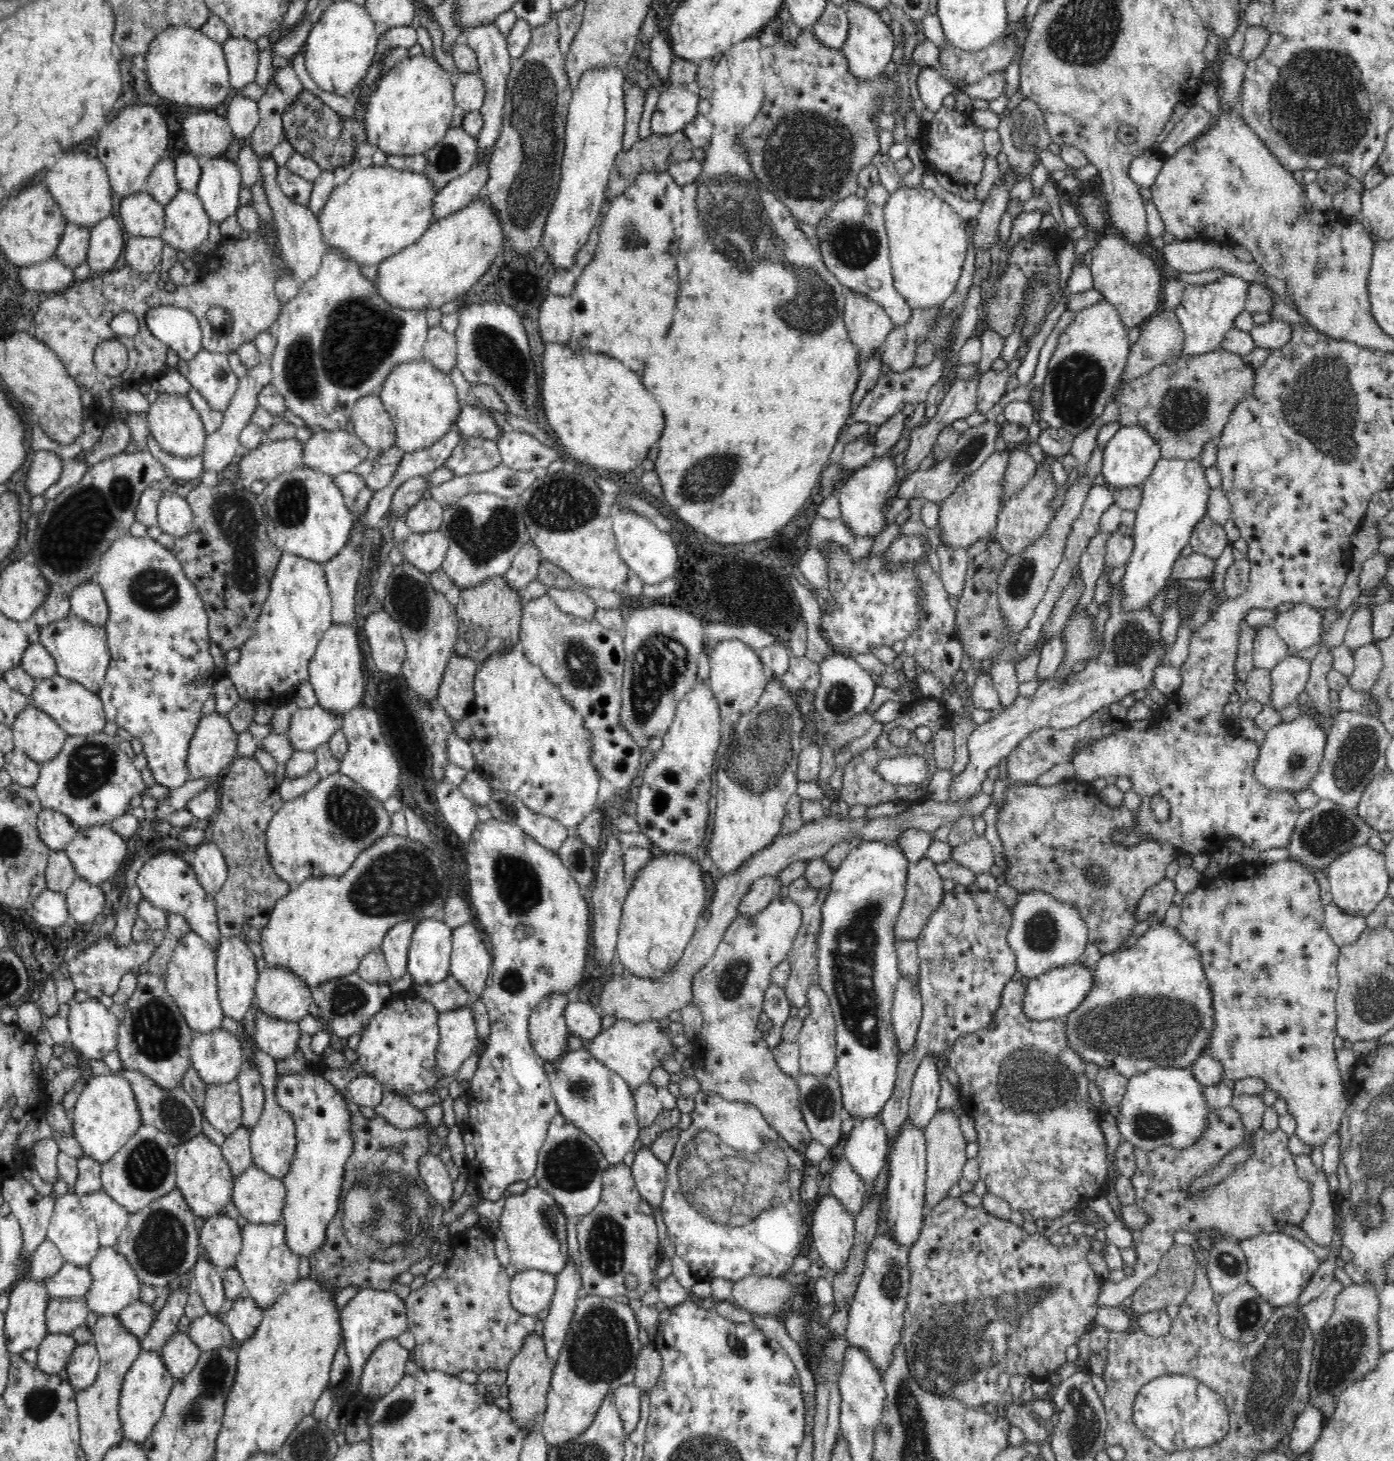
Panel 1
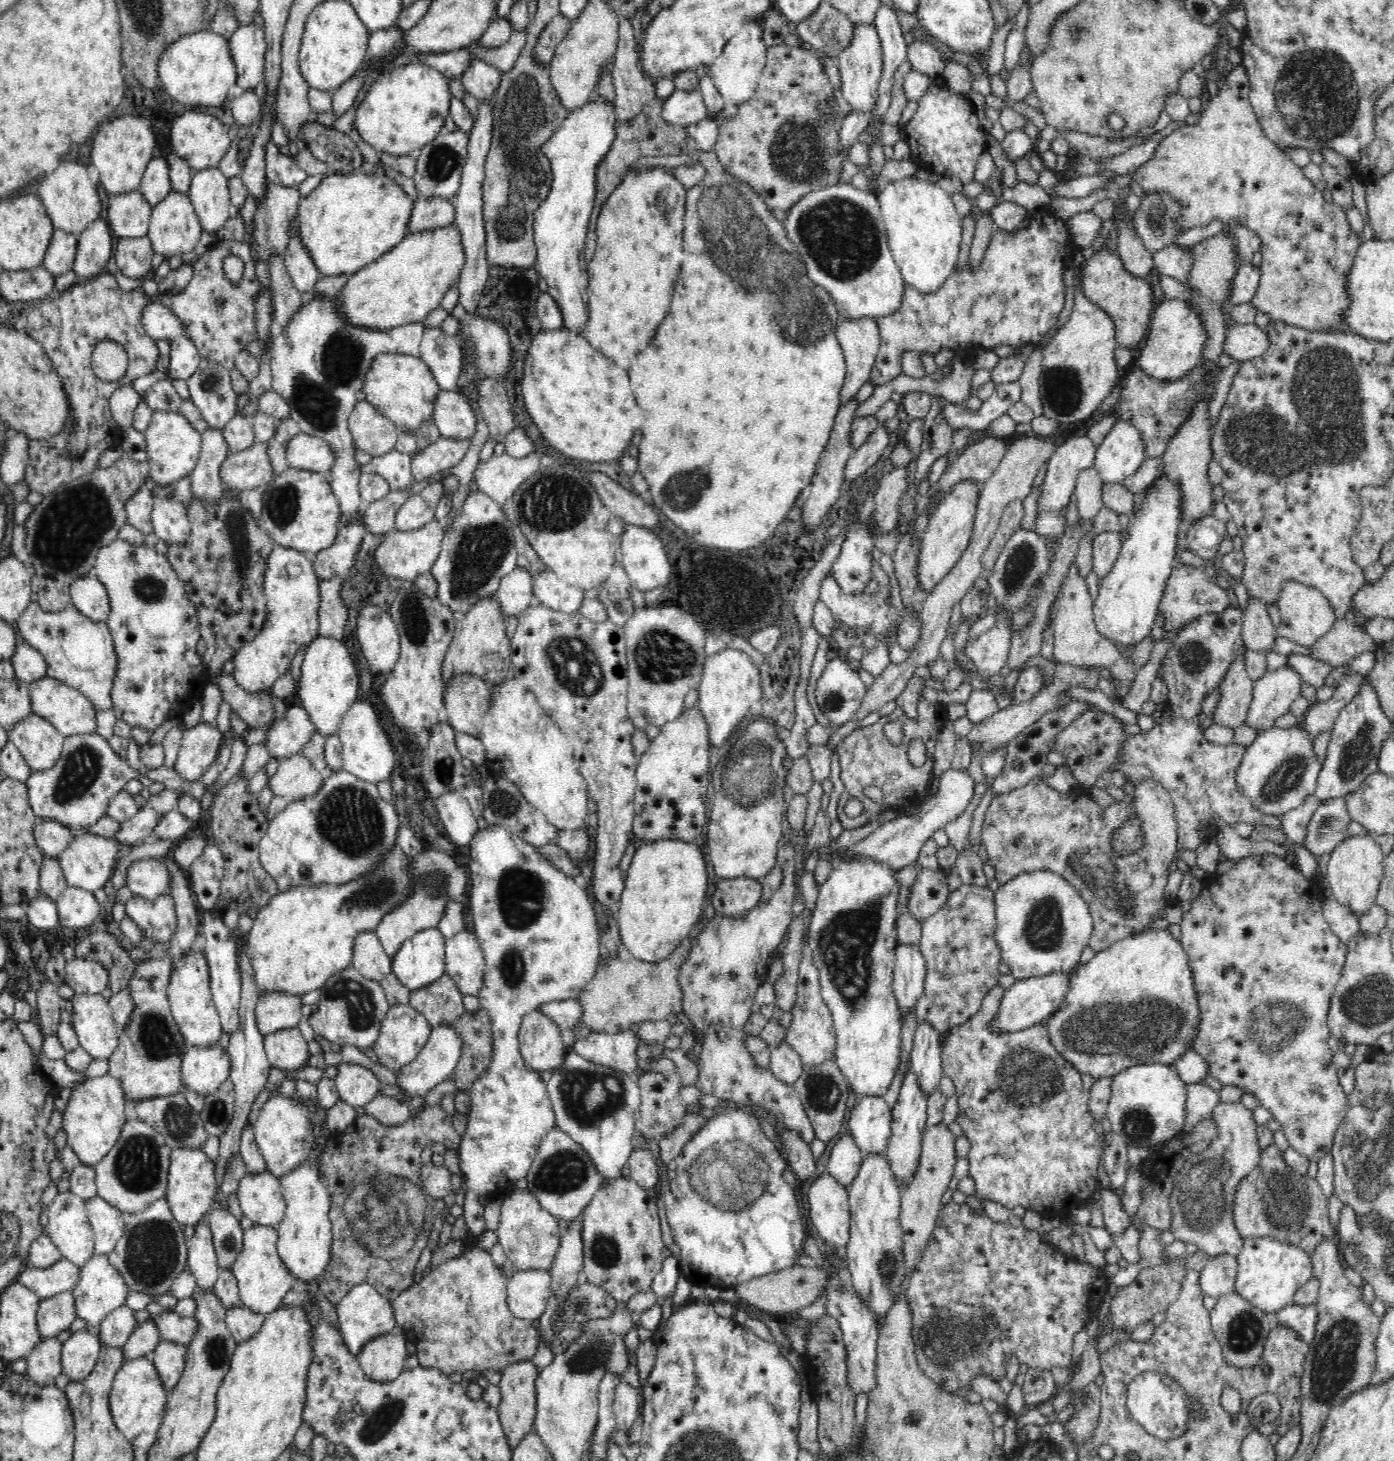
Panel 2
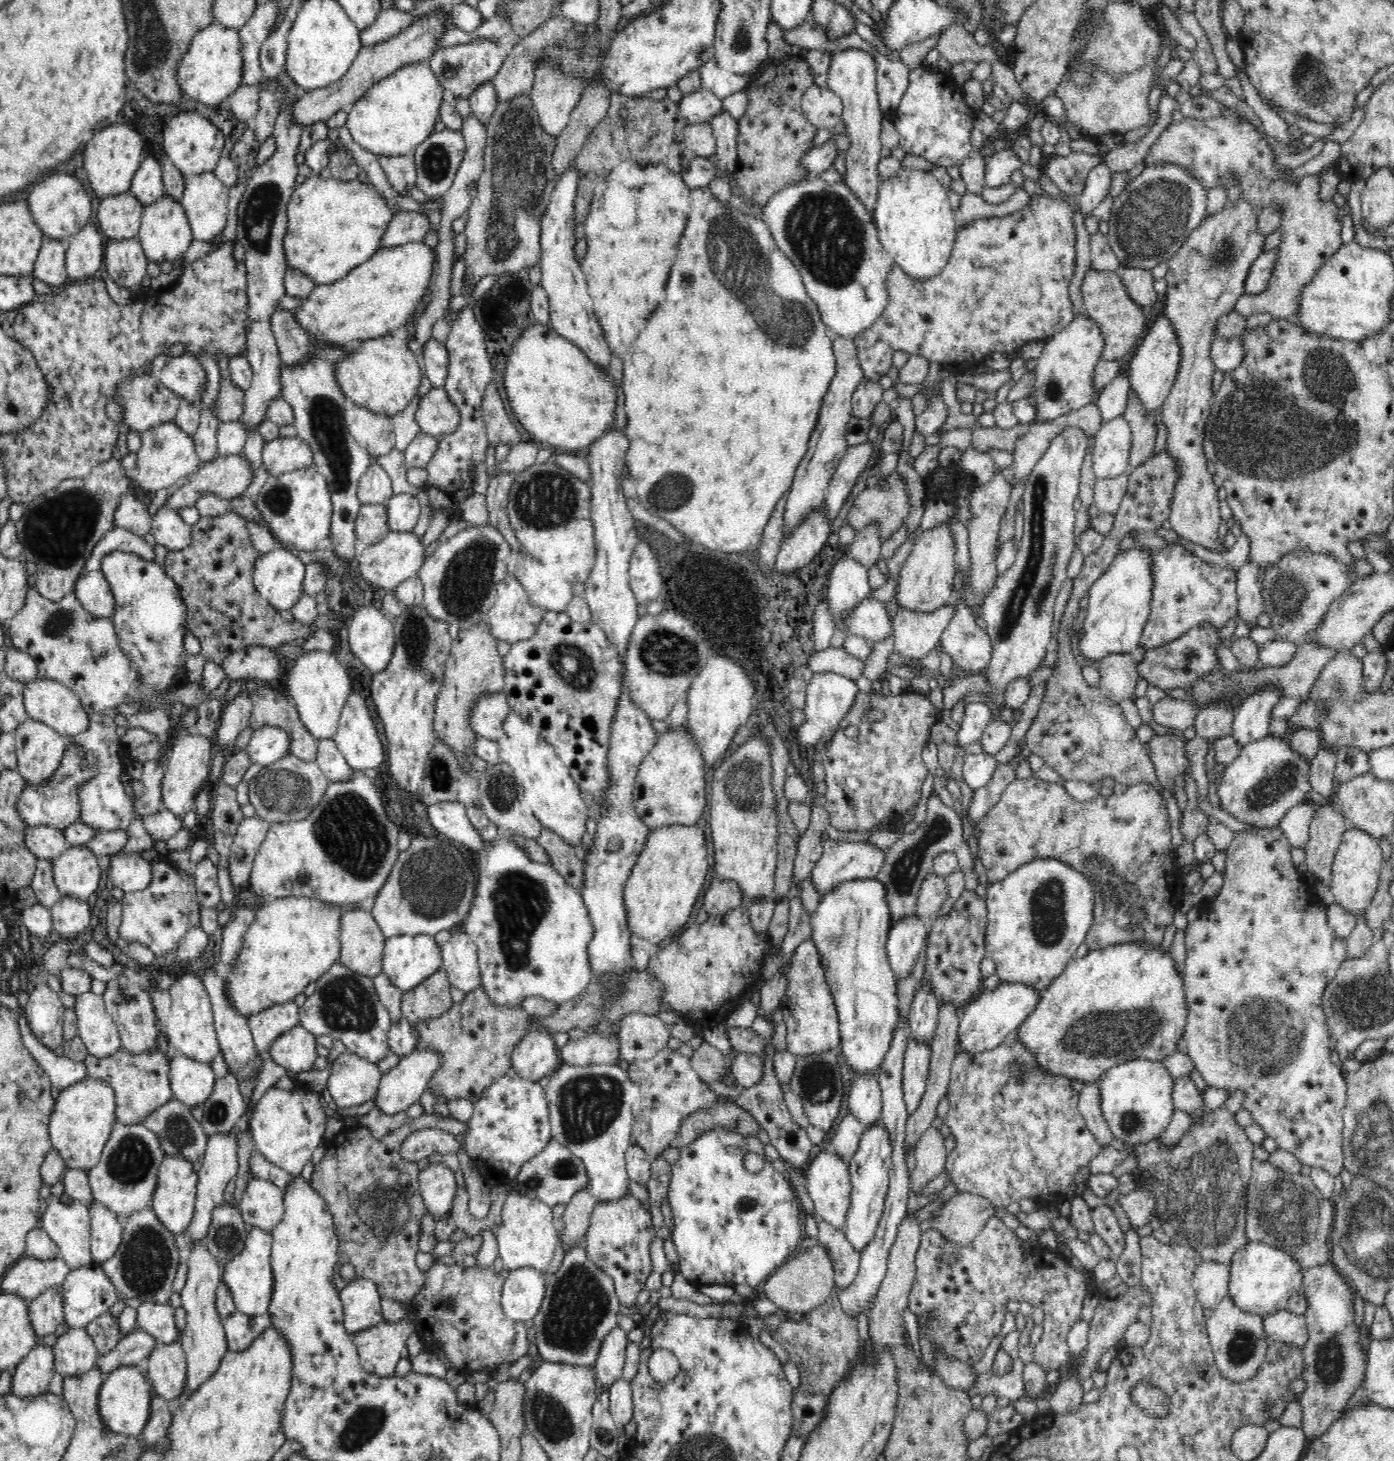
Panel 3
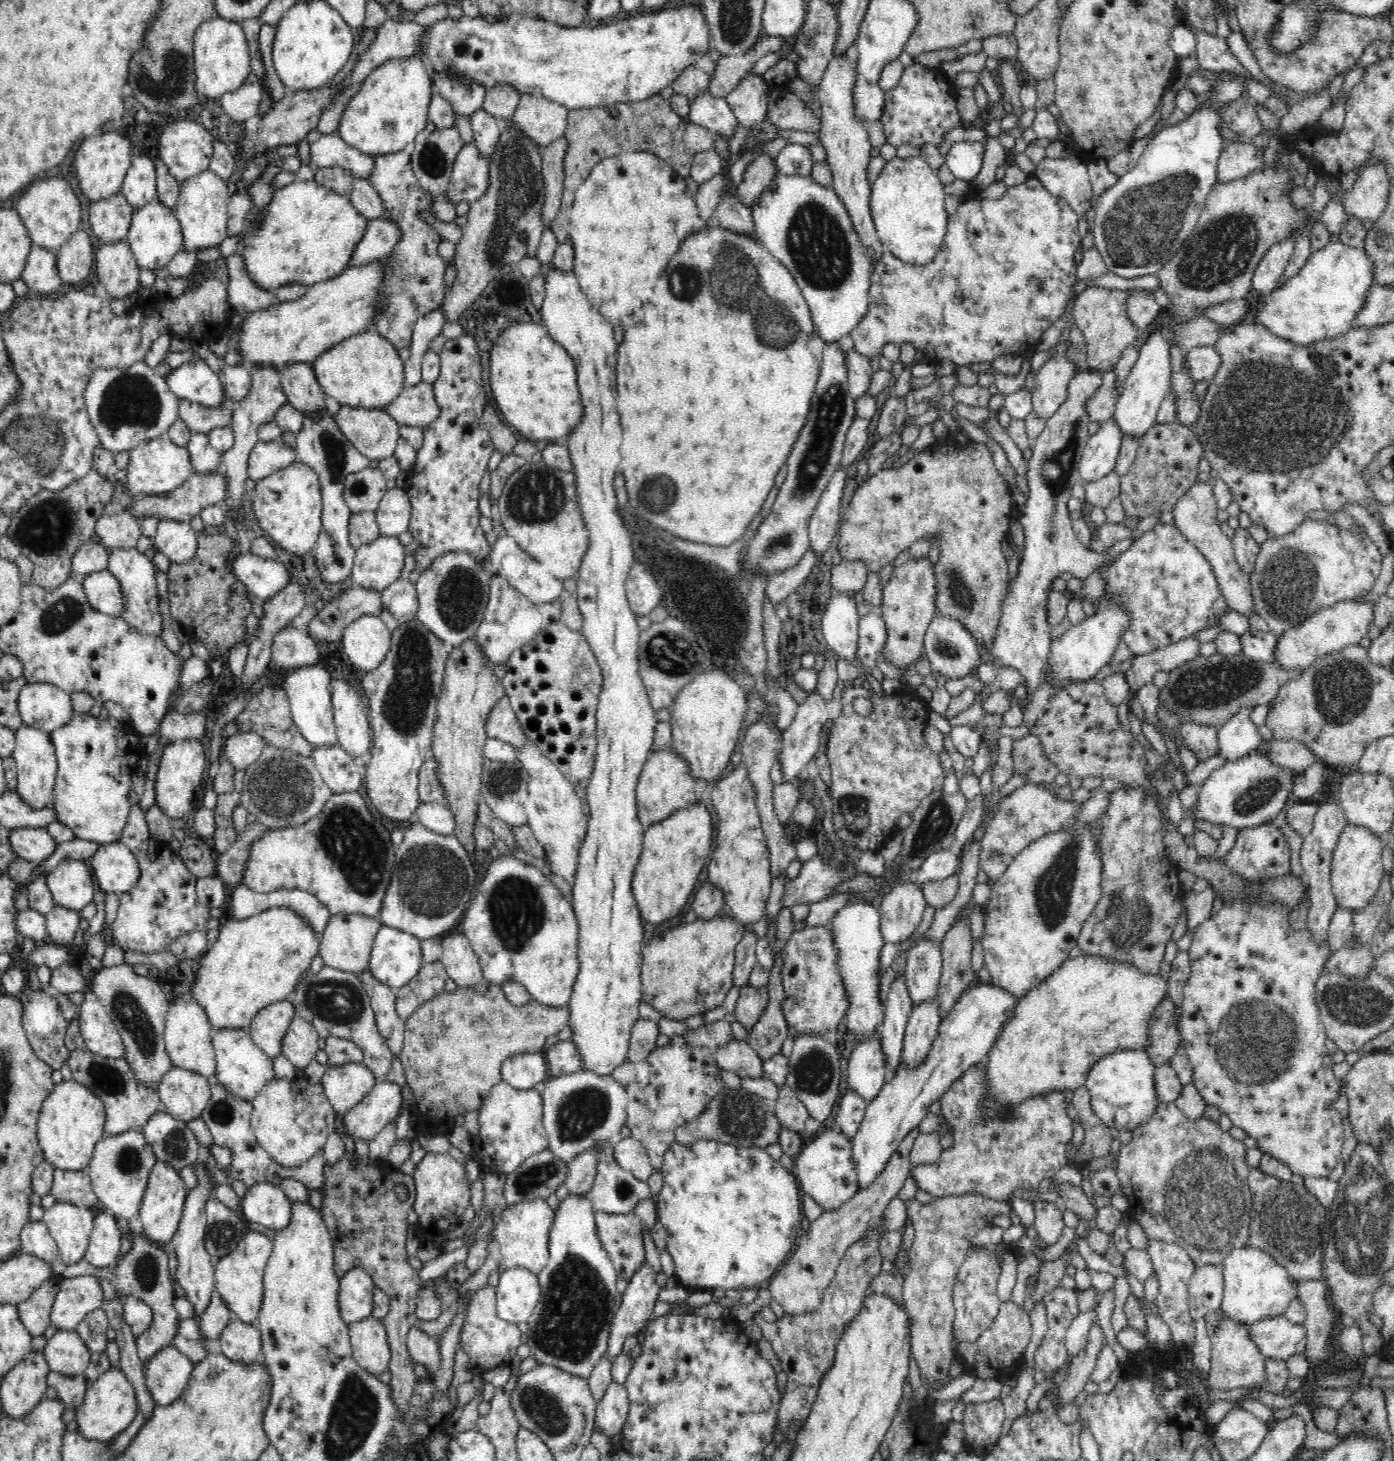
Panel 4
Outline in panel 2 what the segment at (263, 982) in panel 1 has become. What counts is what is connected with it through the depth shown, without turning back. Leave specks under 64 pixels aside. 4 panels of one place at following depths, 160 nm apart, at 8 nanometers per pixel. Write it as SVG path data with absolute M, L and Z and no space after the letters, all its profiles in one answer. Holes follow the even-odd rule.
M268 992L262 996L254 1010L255 1024L262 1036L276 1033L278 1029L297 1027L302 1018L301 995Z

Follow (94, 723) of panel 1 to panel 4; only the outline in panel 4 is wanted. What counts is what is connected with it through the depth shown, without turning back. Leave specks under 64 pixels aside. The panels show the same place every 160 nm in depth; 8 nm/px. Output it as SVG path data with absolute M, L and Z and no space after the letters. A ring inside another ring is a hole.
M27 682L19 691L17 706L22 724L48 734L63 726L75 712L71 696L50 683Z

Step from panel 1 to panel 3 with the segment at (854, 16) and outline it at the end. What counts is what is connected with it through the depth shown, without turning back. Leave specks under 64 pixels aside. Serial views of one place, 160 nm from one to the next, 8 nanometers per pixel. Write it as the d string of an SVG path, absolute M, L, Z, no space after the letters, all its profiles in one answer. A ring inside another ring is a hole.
M849 48L833 53L827 71L827 87L842 99L842 120L846 122L848 136L852 138L852 146L846 152L846 186L867 210L868 217L873 216L879 184L878 164L882 158L880 130L882 128L882 113L878 103L876 86L876 59L874 54L860 48Z

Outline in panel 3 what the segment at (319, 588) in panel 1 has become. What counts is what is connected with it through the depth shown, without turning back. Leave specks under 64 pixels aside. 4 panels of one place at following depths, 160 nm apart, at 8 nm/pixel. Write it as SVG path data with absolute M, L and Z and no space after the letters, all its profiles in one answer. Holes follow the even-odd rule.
M272 549L256 558L252 583L276 611L292 610L303 595L304 572L304 562L291 549ZM252 645L230 654L221 668L233 681L276 681L281 675L279 659L272 648Z

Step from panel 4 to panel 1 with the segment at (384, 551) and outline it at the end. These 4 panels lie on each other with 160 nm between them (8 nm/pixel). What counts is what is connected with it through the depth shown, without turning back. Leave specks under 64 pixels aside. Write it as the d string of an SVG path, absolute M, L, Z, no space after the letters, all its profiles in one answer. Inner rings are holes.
M432 530L426 533L412 533L406 540L404 558L418 572L433 573L441 566L447 552L447 538L442 531Z

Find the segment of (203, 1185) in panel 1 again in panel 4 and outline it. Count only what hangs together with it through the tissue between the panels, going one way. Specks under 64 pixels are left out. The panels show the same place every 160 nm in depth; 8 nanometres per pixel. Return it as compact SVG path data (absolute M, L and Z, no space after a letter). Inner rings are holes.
M157 1161L153 1166L150 1177L147 1180L145 1194L139 1207L135 1225L143 1236L155 1243L169 1244L171 1238L178 1230L178 1224L182 1218L183 1203L186 1202L186 1184L176 1168L170 1163Z

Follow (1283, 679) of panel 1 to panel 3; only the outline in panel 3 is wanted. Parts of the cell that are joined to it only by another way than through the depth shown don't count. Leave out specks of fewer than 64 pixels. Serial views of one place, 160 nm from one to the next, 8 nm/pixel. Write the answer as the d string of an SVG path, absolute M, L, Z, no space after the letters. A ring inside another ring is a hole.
M1265 689L1245 702L1235 712L1231 738L1242 749L1252 741L1260 741L1270 734L1272 709L1280 702L1282 695L1274 689Z

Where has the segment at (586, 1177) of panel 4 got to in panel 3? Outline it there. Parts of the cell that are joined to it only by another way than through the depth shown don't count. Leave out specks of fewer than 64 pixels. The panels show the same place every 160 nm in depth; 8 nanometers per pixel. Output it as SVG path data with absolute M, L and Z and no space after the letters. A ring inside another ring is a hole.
M586 1189L576 1192L568 1200L563 1213L562 1247L566 1247L571 1240L586 1234L591 1212L595 1210L598 1200Z

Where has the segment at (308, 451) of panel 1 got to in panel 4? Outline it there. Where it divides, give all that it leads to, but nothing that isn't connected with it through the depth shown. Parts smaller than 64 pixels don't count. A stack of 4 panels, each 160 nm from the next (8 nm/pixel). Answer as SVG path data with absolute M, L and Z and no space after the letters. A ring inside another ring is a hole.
M280 440L271 442L259 441L250 452L247 459L247 476L255 482L274 474L274 471L297 460L295 449L288 447Z

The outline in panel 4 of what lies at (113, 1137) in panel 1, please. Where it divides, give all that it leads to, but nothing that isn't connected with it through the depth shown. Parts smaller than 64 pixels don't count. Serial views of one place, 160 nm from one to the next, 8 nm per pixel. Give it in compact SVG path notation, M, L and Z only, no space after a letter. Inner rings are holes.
M73 1078L58 1083L42 1103L37 1123L37 1141L44 1161L62 1171L83 1171L90 1164L97 1143L104 1138L104 1123L104 1107L96 1094L90 1092L90 1089Z

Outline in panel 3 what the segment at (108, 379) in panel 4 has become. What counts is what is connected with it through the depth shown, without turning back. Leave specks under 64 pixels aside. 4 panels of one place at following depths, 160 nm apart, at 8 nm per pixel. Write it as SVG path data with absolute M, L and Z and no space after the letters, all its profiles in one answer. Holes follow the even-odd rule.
M143 371L138 374L130 374L126 379L118 381L107 398L121 408L119 426L126 426L130 435L144 434L160 424L172 421L182 402L179 396L173 393L159 378L146 375Z

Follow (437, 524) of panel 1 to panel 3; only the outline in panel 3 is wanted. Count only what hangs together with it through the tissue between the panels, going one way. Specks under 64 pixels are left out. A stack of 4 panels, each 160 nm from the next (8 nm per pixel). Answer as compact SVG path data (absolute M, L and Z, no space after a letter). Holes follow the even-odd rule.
M392 495L385 502L386 522L391 531L399 533L412 533L416 522L420 520L420 504L415 495Z

